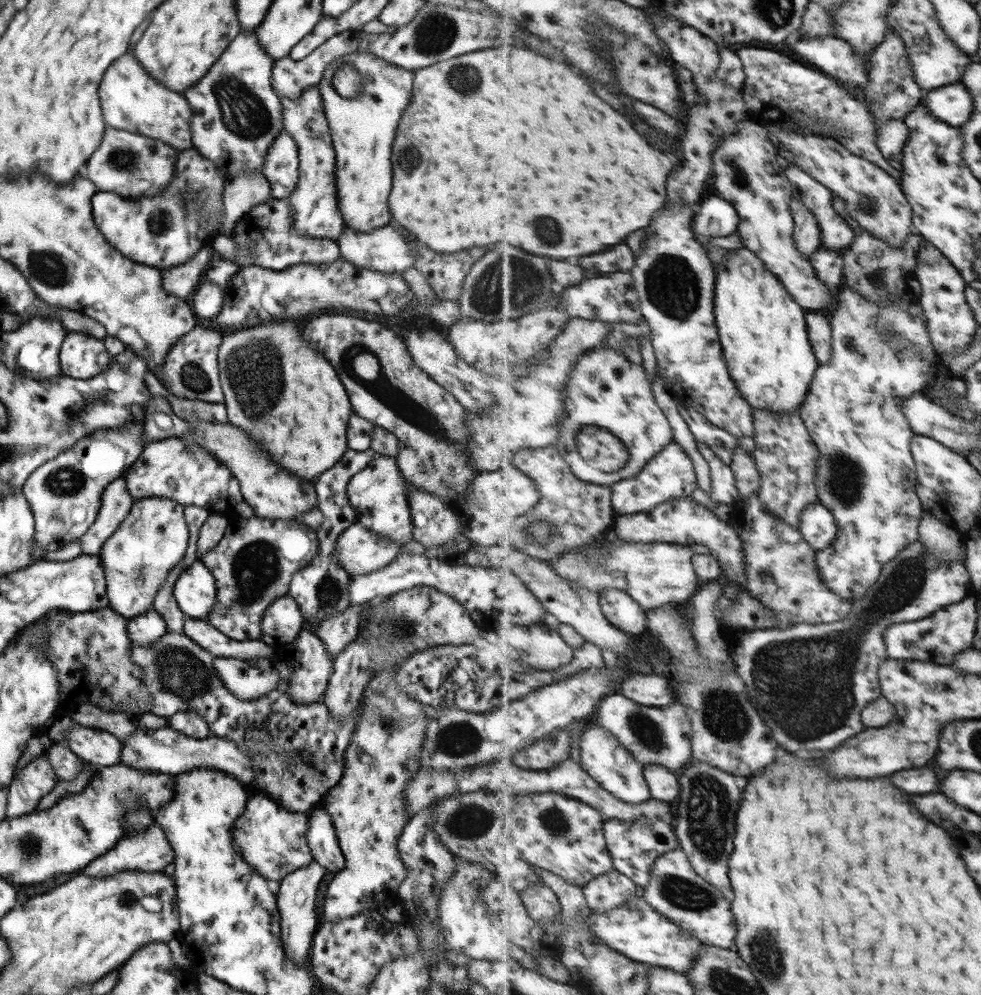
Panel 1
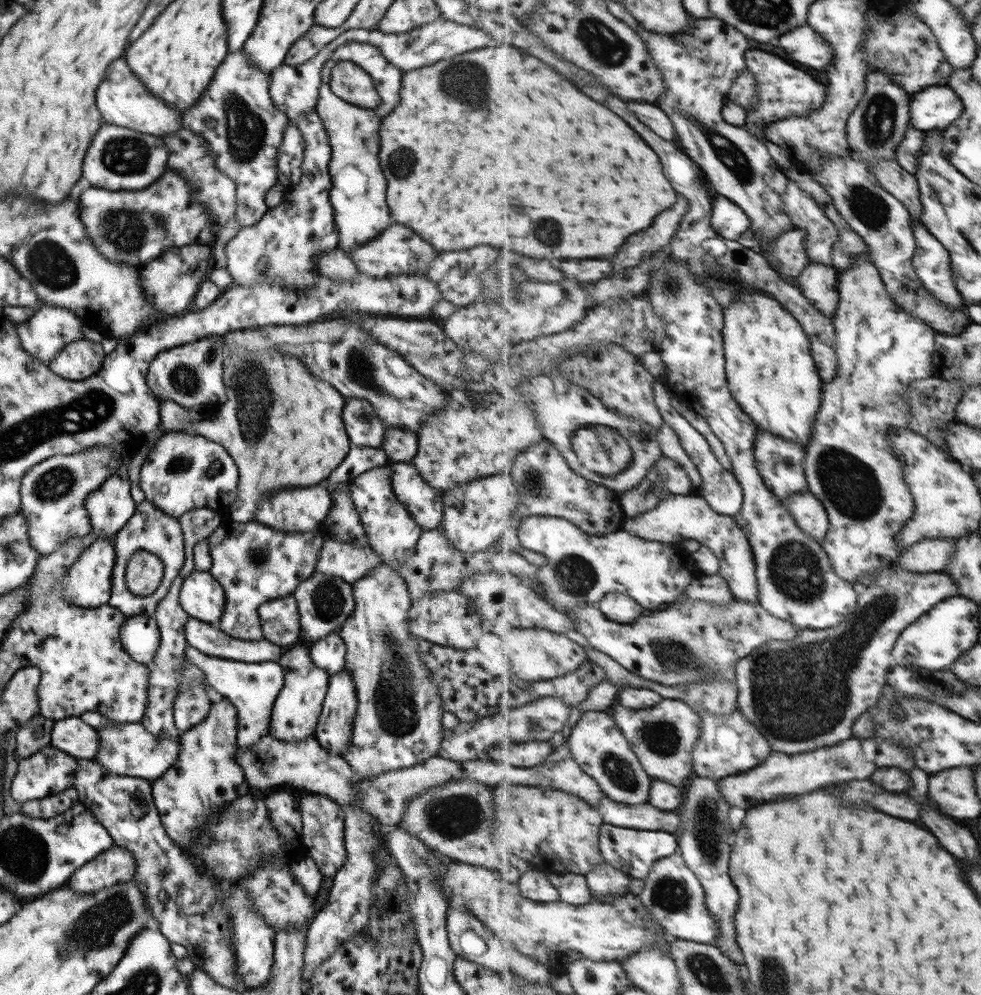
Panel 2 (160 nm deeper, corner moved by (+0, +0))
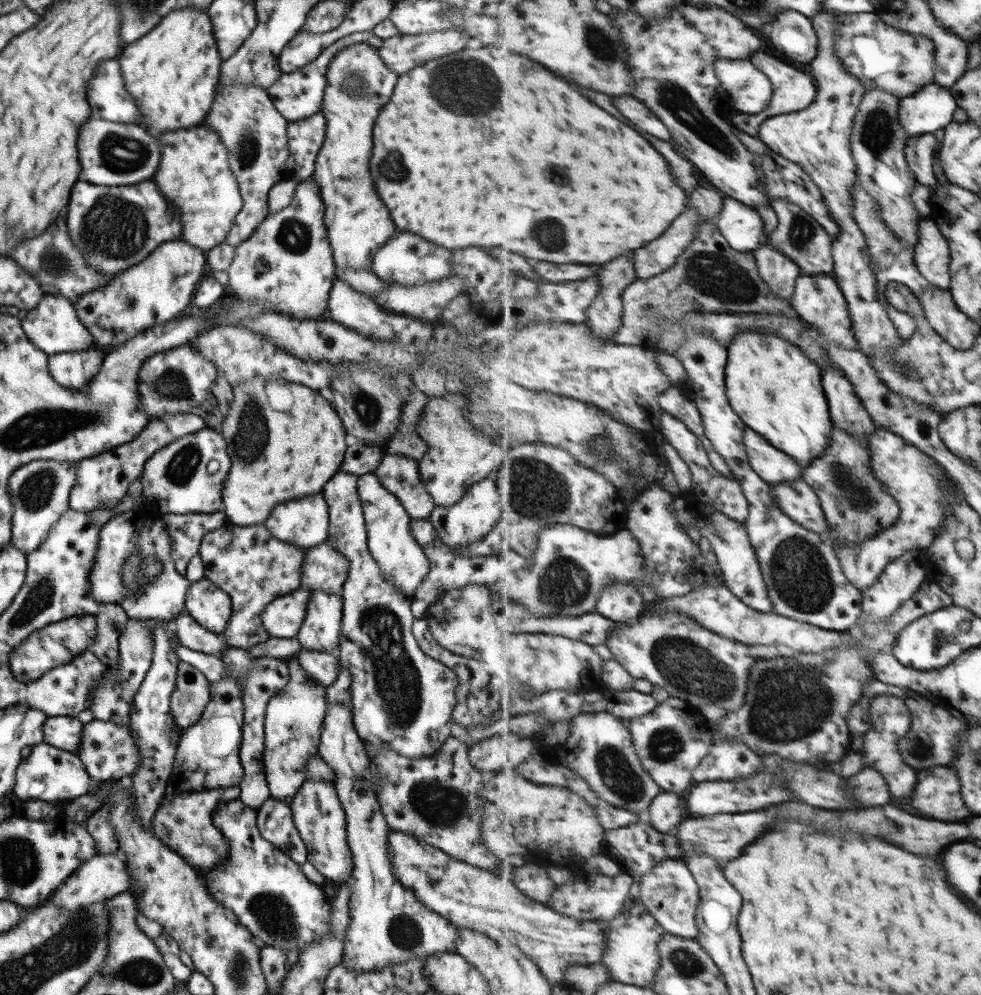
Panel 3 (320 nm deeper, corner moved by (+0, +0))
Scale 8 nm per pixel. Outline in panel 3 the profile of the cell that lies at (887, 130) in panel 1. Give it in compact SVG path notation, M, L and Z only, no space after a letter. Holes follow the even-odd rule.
M930 133L915 136L906 147L906 158L921 184L933 186L937 183L937 174L933 168L935 148L939 146L937 136Z

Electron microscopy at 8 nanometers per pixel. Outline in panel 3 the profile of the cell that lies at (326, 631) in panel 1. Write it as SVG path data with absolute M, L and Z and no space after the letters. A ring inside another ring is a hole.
M307 649L299 651L296 660L306 676L323 687L331 684L338 675L339 661L332 654Z

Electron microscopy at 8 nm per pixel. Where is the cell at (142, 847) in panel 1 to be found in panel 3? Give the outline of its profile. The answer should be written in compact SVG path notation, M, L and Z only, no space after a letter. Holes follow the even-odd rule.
M120 853L93 855L80 864L51 894L49 900L57 907L71 911L89 904L99 903L114 895L128 891L129 873Z

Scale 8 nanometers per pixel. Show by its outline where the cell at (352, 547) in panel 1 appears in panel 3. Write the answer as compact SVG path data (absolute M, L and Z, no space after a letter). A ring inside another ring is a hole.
M324 543L307 549L300 570L300 586L338 594L347 574L346 561L343 555Z

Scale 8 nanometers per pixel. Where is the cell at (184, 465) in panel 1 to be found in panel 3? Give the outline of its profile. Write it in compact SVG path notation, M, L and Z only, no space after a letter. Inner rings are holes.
M207 427L163 446L145 461L140 472L141 497L153 503L157 514L210 513L223 510L221 490L229 474L230 461L221 434ZM207 462L218 462L217 472L207 474Z

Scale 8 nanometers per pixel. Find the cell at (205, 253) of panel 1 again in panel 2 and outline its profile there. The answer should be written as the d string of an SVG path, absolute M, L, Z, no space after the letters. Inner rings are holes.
M190 244L187 246L169 247L157 258L139 266L138 277L140 290L144 294L145 300L152 304L154 310L163 314L175 316L181 314L197 292L198 286L206 280L209 264L211 260L211 245Z

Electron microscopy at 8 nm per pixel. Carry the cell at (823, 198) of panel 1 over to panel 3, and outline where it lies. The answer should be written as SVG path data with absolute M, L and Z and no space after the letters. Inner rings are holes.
M775 198L771 206L780 219L777 228L770 234L770 244L789 258L793 258L801 267L802 274L833 274L835 269L832 253L834 238L825 230L825 227L813 215L805 212L788 198Z

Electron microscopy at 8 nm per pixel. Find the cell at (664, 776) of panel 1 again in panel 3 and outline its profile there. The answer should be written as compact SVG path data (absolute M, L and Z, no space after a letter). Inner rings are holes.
M663 790L653 799L646 817L659 831L674 834L684 818L689 815L685 808L686 804L683 804L683 800L677 794Z

